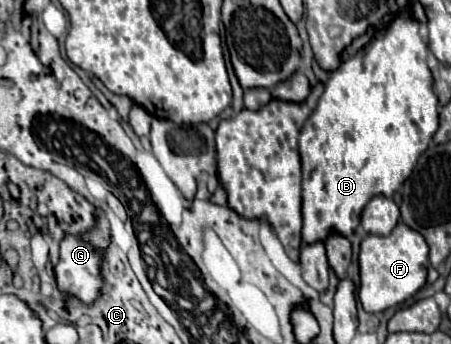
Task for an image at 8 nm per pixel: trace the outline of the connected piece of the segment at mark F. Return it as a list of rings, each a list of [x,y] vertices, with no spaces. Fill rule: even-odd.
[[[397,223],[389,237],[373,237],[367,235],[361,241],[359,251],[359,301],[365,311],[379,313],[405,299],[413,297],[427,279],[427,265],[429,265],[429,247],[419,233],[413,233],[405,223]]]

